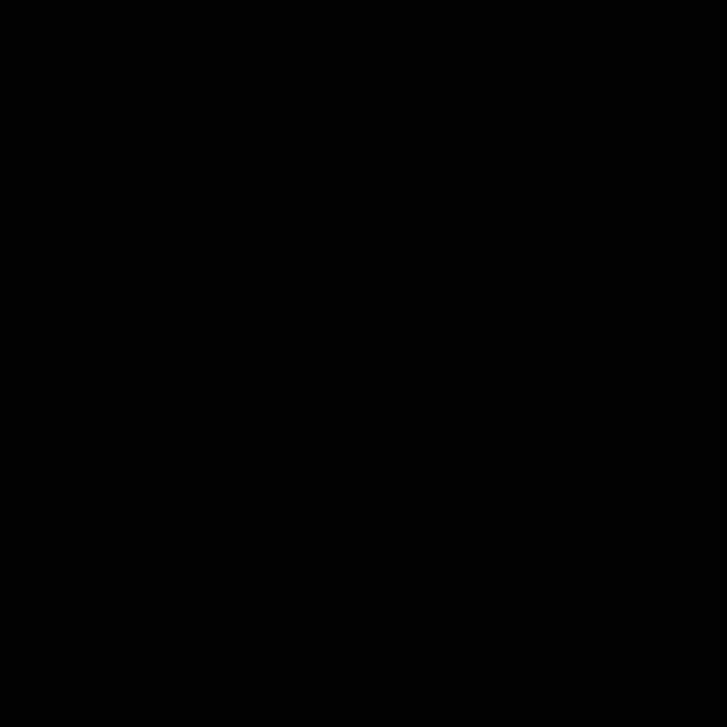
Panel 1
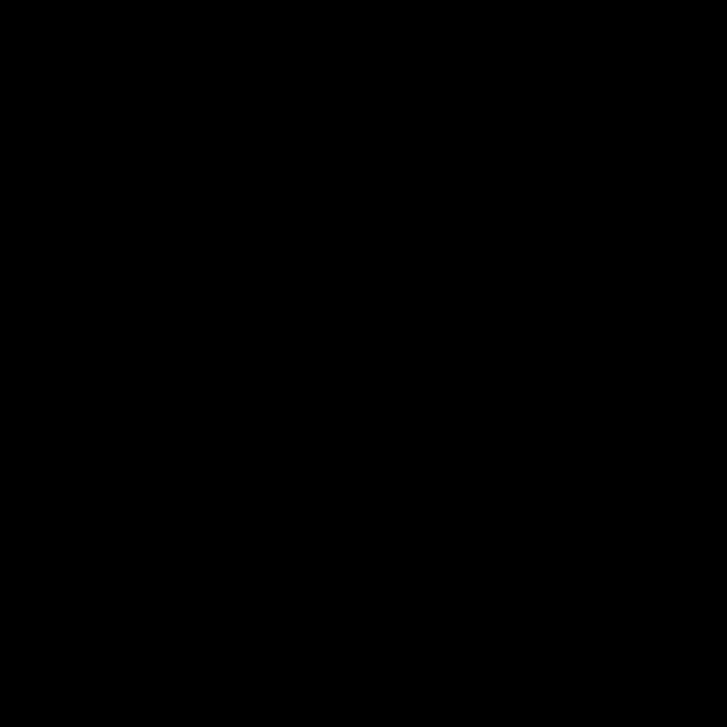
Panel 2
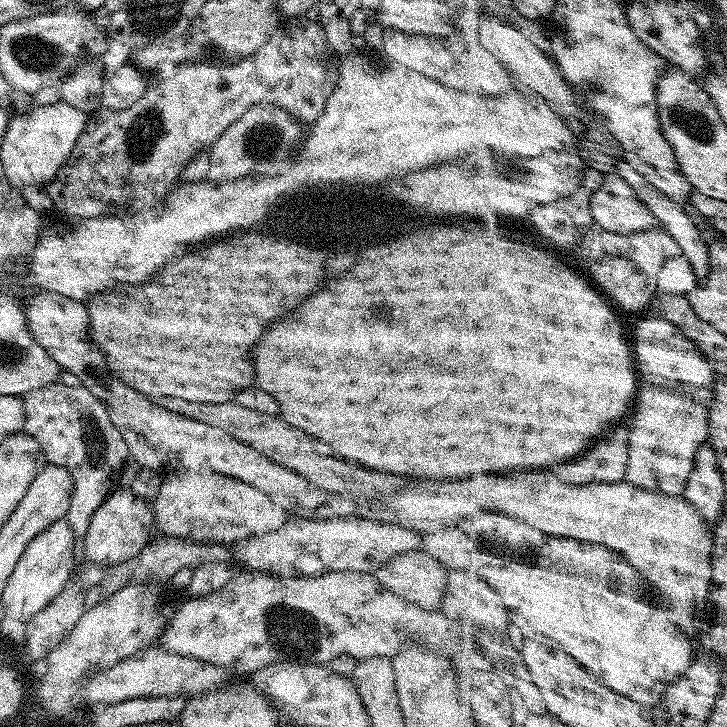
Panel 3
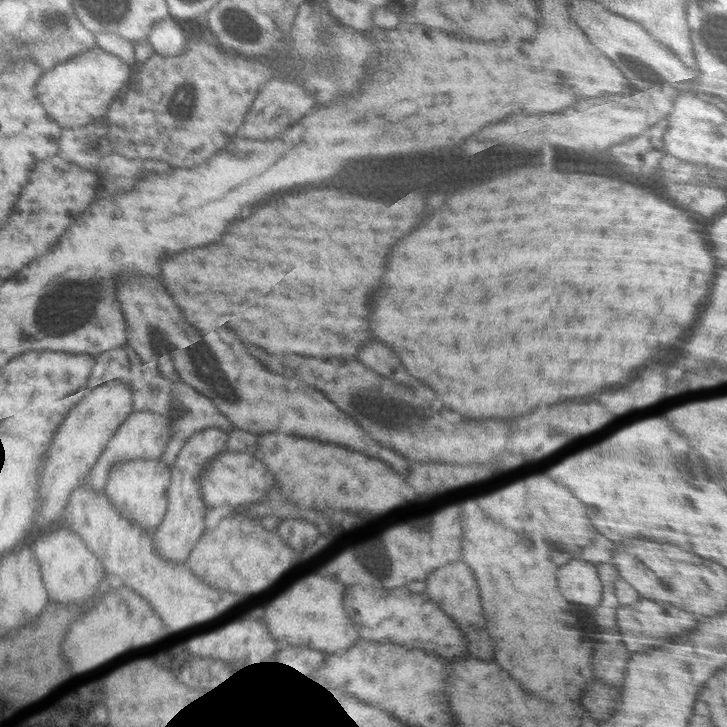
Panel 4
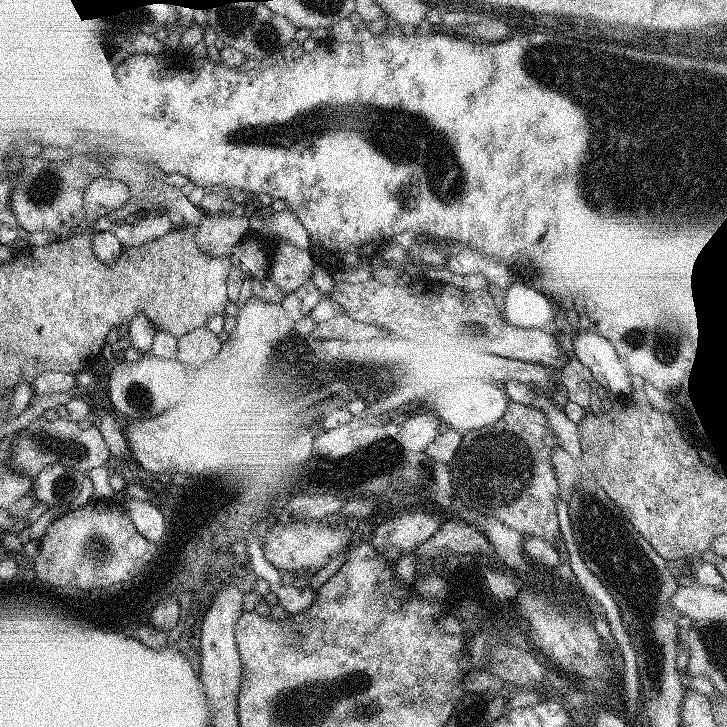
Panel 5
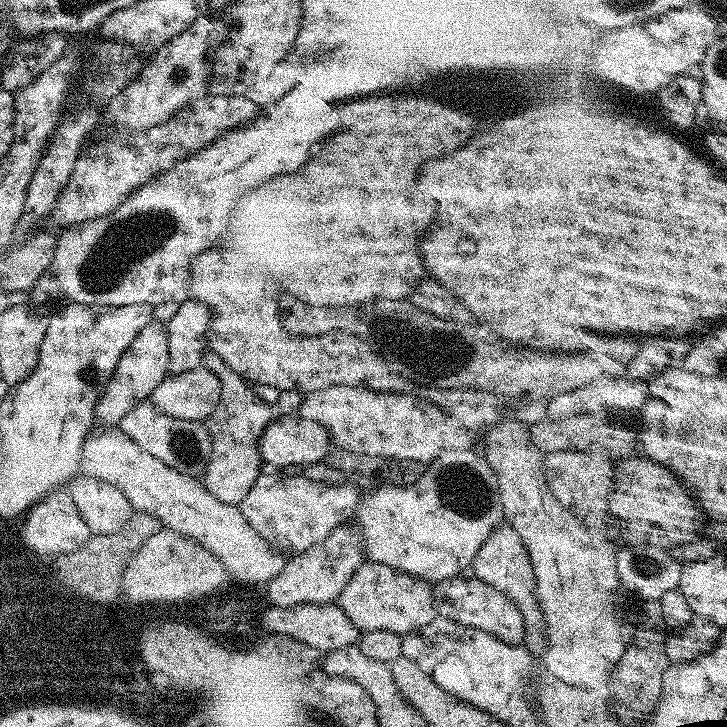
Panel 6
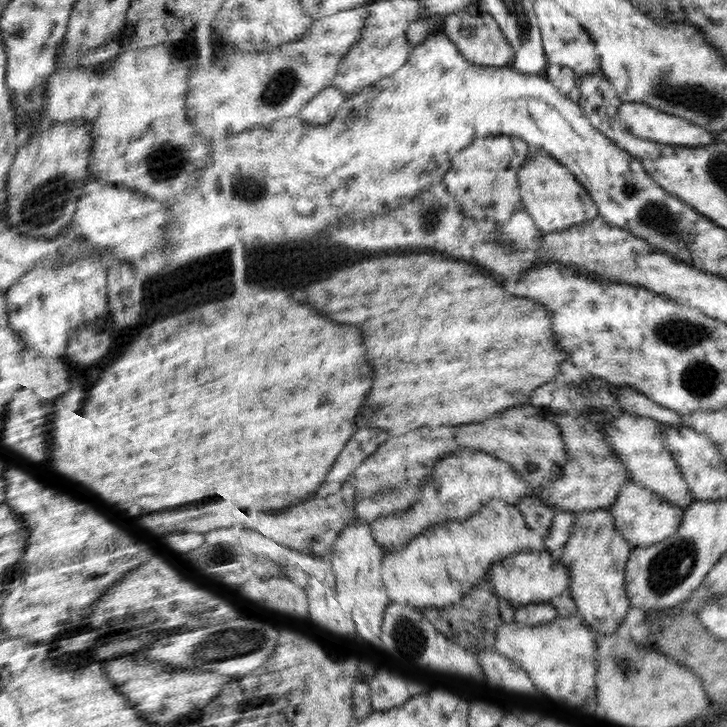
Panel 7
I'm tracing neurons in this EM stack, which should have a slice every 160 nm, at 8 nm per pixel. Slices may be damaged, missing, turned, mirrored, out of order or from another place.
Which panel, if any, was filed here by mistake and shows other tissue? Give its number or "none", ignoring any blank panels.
5

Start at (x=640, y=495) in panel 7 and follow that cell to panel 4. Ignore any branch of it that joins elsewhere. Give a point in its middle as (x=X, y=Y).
(x=144, y=436)

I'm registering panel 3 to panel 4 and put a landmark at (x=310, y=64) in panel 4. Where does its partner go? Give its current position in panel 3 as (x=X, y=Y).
(x=284, y=86)

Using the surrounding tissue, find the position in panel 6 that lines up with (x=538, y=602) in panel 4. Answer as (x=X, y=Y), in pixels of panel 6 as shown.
(x=586, y=592)

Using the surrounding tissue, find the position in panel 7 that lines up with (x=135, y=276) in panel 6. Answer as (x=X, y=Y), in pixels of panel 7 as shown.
(x=707, y=385)

